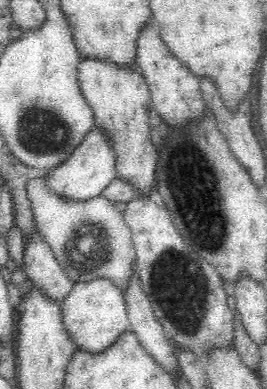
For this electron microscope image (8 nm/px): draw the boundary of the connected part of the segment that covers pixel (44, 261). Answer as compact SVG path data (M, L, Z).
M40 233L31 238L23 248L23 264L33 286L50 301L60 303L73 289L74 281L61 270L60 264L48 250L48 245L40 240Z

